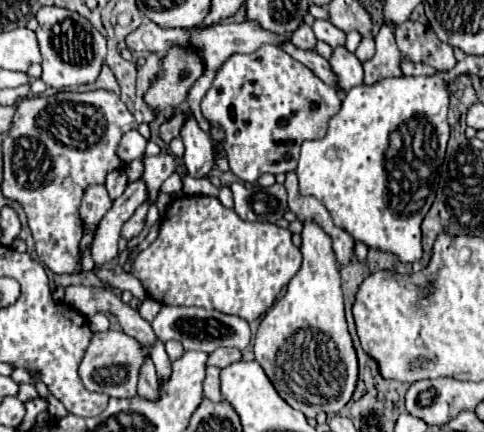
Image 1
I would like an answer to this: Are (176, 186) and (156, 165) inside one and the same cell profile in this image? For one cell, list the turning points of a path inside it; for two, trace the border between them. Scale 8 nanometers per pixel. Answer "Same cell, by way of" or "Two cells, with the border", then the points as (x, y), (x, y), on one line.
Two cells, with the border (161, 191), (162, 184), (176, 171)

